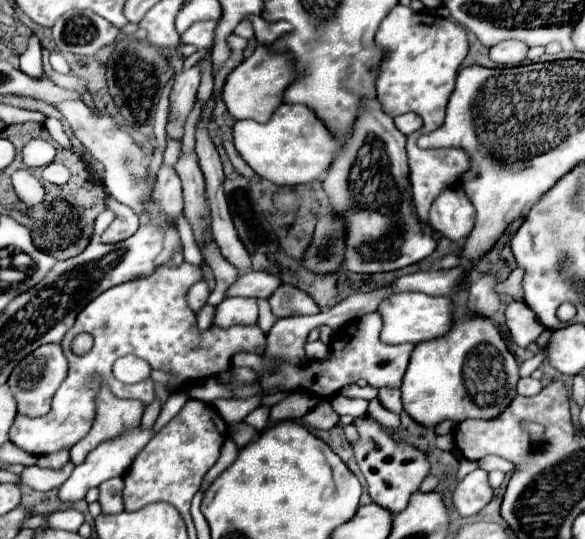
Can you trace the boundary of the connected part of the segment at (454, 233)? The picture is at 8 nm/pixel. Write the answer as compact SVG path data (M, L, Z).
M457 184L453 188L445 188L445 192L437 196L429 210L429 226L453 242L463 242L475 222L471 214L471 202Z

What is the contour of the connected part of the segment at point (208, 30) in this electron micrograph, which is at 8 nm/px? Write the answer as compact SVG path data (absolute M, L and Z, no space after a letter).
M197 22L185 34L181 34L181 42L189 42L197 48L205 48L213 44L213 30L217 22Z

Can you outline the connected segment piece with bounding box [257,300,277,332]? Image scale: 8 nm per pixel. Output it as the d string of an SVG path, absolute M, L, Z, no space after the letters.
M259 300L259 322L263 324L261 330L267 332L267 324L273 324L277 318L271 314L271 308L269 308L269 302L267 300Z

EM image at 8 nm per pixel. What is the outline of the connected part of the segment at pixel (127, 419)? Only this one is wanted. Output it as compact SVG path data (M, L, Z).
M99 392L97 416L89 434L71 448L71 462L81 464L85 456L103 440L121 434L129 426L137 426L143 416L143 404L139 400L117 400L111 392Z

